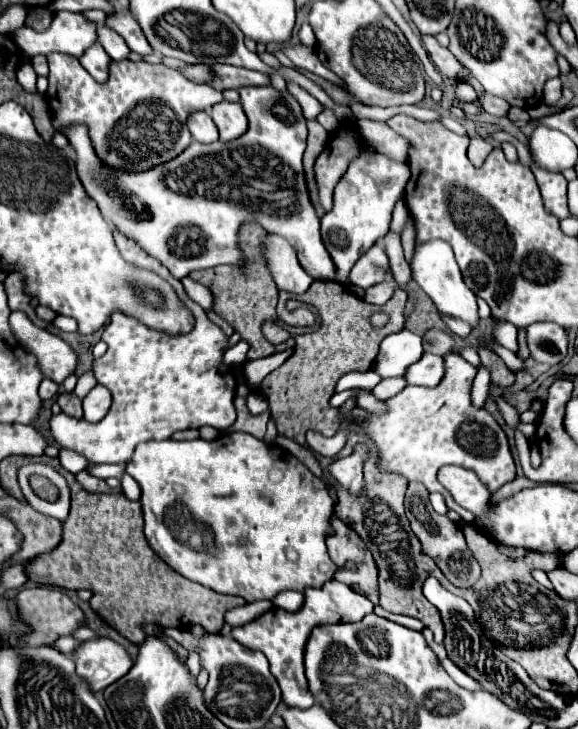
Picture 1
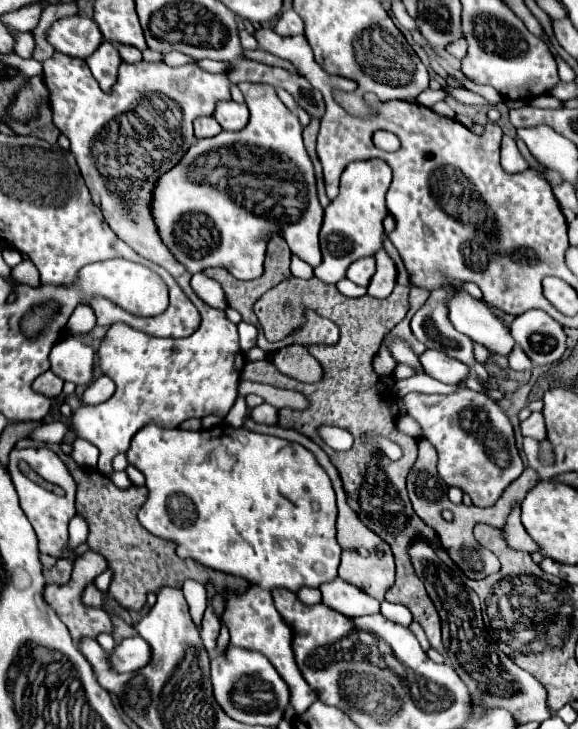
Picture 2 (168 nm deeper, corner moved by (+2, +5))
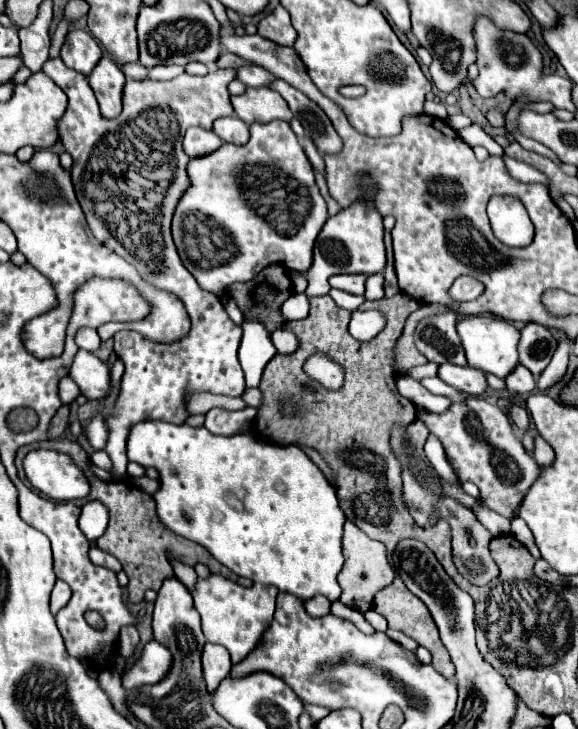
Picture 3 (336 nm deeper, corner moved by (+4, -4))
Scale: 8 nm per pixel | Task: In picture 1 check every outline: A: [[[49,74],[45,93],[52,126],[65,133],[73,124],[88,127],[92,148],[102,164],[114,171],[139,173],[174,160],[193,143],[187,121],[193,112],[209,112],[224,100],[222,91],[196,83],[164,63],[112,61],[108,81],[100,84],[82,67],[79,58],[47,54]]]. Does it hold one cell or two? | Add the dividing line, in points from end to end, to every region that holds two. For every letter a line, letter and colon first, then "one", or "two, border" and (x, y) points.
A: one

